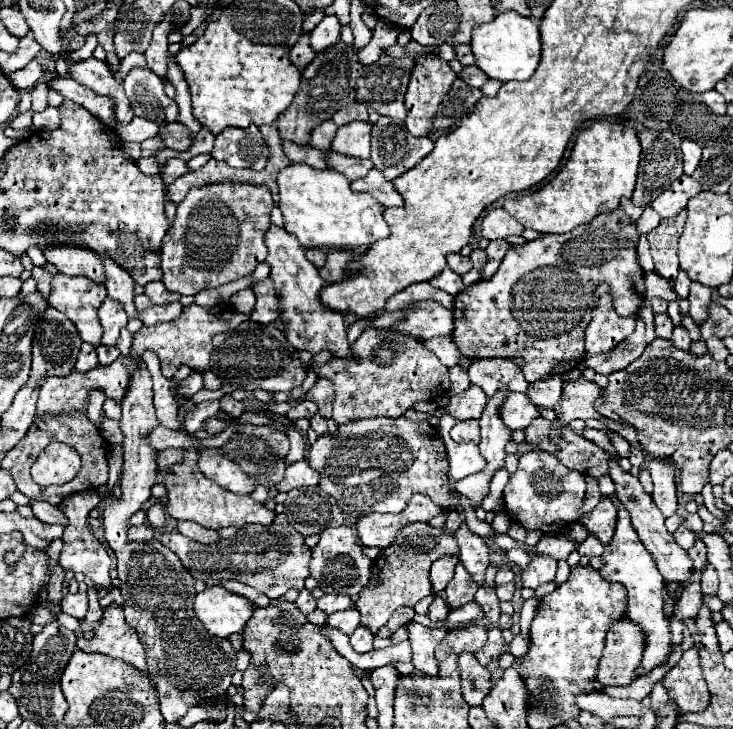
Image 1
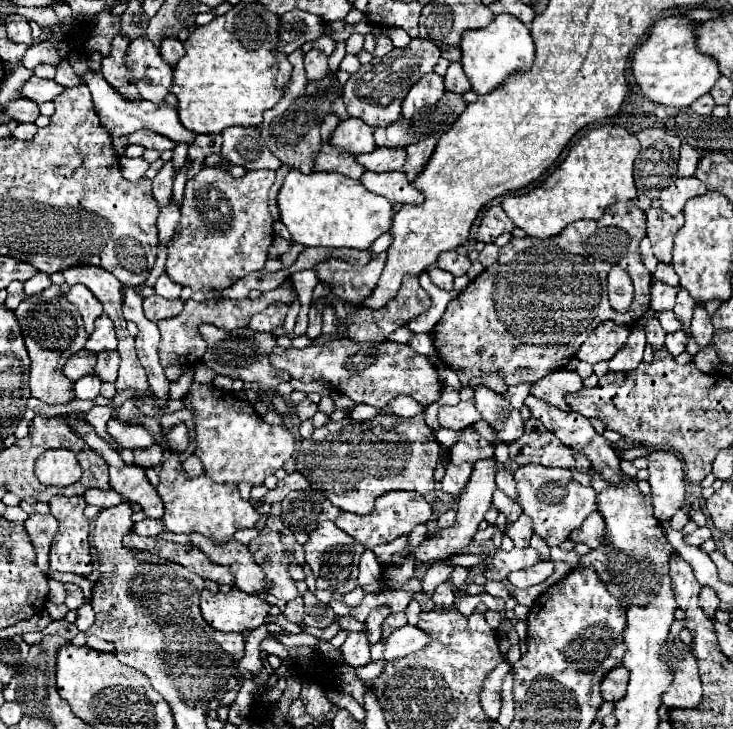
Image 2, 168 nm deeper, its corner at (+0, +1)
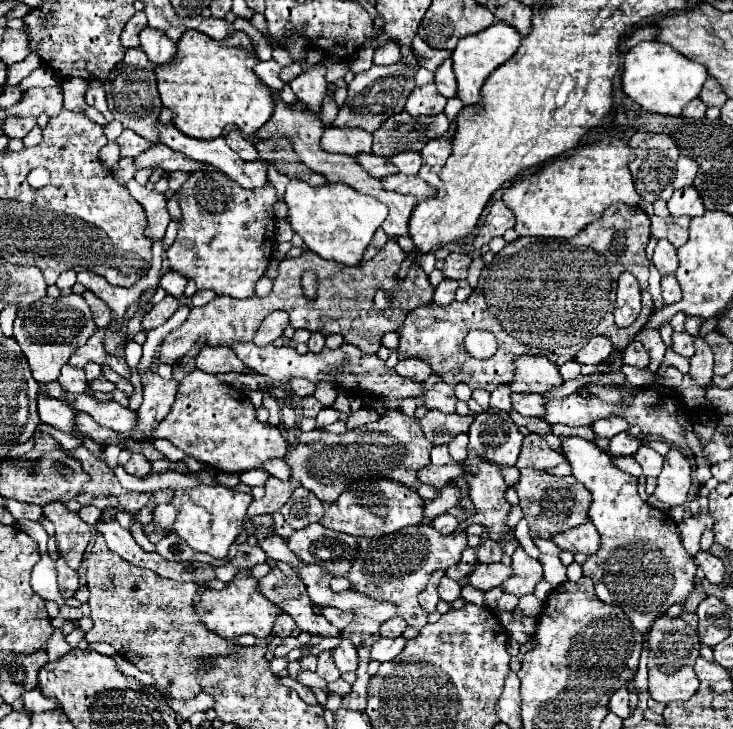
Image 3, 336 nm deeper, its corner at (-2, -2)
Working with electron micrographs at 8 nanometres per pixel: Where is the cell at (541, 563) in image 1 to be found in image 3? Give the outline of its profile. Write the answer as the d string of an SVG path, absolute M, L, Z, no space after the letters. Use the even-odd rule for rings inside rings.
M516 551L512 555L512 575L502 583L502 591L522 597L534 593L534 587L540 579L542 579L540 561L528 557L524 551Z

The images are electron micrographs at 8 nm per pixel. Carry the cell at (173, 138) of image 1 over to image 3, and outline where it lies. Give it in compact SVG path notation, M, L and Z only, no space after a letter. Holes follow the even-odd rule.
M128 129L122 131L122 135L116 139L116 143L120 145L120 157L136 157L150 147L150 143L144 137L140 137Z

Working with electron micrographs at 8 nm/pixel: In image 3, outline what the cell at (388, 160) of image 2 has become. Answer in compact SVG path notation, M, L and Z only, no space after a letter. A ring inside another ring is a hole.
M404 151L404 153L398 153L398 155L390 157L390 161L400 169L400 173L418 173L420 151Z

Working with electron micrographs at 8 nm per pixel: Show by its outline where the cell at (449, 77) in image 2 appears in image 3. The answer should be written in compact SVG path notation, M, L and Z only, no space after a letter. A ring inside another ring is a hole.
M444 59L442 65L436 69L434 83L436 83L440 95L454 97L454 93L456 93L456 79L454 79L454 71L452 71L452 61L450 59Z

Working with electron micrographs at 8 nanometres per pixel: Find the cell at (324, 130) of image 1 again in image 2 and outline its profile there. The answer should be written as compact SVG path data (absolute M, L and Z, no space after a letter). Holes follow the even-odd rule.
M328 114L328 116L324 118L324 122L322 122L322 126L320 126L320 136L322 136L322 142L328 142L328 140L330 140L330 134L336 130L338 122L340 122L340 120L338 120L334 114Z

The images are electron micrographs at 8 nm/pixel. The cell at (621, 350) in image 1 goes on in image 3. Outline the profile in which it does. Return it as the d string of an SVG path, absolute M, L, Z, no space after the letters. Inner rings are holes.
M632 341L632 343L624 349L622 355L624 355L624 365L636 367L636 369L644 369L644 367L650 363L648 351L646 351L644 345L638 343L638 341Z

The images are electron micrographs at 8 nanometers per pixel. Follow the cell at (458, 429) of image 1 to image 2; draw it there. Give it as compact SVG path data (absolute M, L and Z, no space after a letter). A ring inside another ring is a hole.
M472 426L458 432L458 442L450 448L450 462L476 462L494 456L494 444L484 440Z

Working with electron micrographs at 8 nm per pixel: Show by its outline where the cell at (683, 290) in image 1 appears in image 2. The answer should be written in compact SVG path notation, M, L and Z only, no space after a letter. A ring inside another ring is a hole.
M680 288L680 290L678 290L678 298L676 298L676 306L674 306L674 314L676 314L678 320L684 324L684 328L690 326L692 308L694 308L694 298L692 298L684 288Z

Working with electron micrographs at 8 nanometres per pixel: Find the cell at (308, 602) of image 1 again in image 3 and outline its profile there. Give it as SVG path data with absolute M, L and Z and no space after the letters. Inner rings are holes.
M282 613L282 615L274 621L274 635L276 635L276 637L288 637L294 627L296 627L294 619L288 617L286 613Z

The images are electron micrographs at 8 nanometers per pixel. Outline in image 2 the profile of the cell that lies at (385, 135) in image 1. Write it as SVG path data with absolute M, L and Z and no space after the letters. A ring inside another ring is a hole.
M426 138L422 142L416 142L416 144L410 144L404 148L406 150L406 164L404 164L402 172L406 174L408 180L414 180L422 172L424 164L430 160L430 156L434 152L434 146L436 146L436 140Z

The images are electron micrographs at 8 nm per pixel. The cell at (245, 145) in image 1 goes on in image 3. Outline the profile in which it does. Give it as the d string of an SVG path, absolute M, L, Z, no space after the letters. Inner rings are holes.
M230 131L230 133L224 135L224 139L226 139L228 147L230 147L232 151L236 151L244 161L254 161L254 159L258 159L258 153L256 153L254 145L250 143L250 139L248 139L244 133L240 133L240 131Z

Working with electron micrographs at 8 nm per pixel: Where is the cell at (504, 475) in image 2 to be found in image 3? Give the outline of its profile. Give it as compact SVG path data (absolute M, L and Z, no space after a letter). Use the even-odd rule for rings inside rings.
M522 518L514 528L514 534L524 551L532 558L538 559L541 552L530 536L530 530L525 518Z

